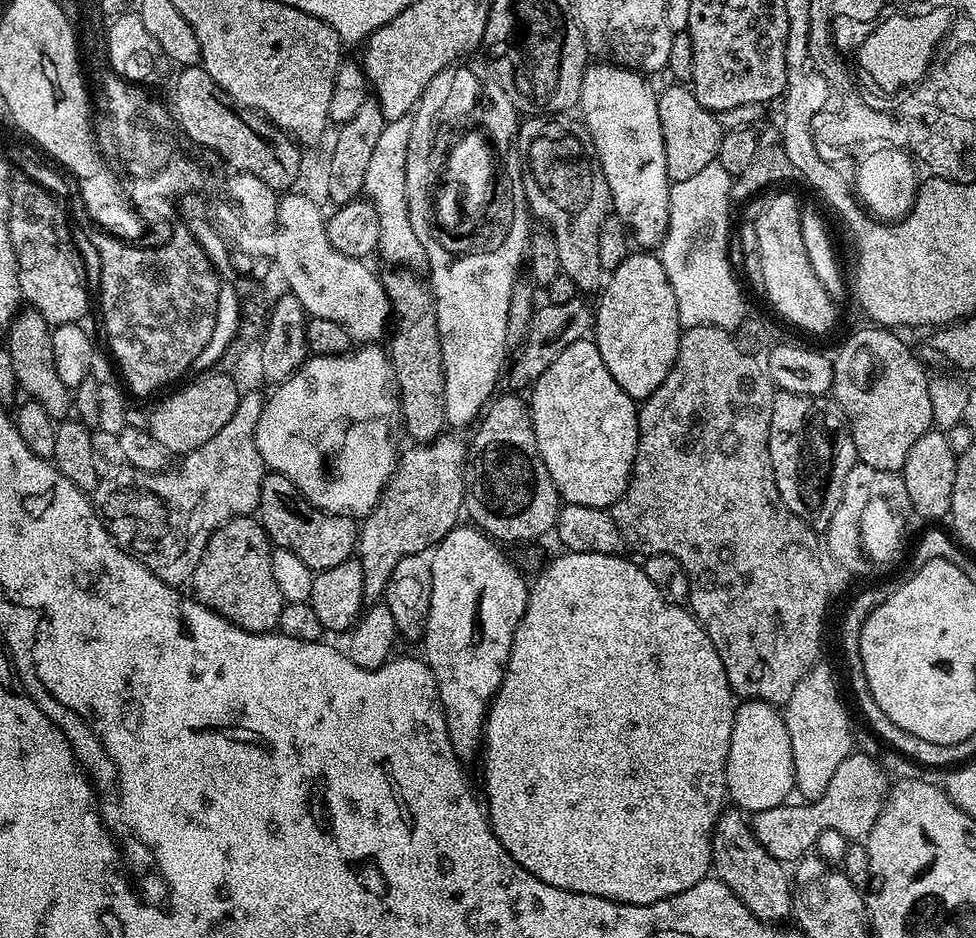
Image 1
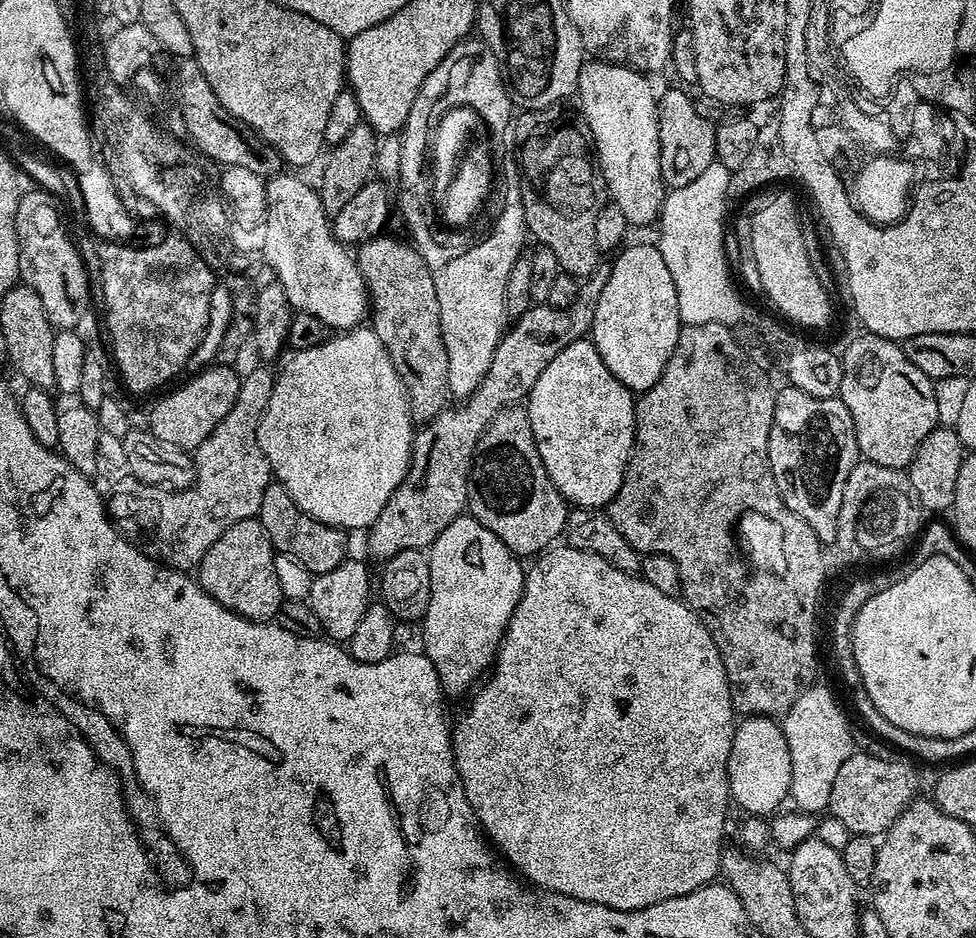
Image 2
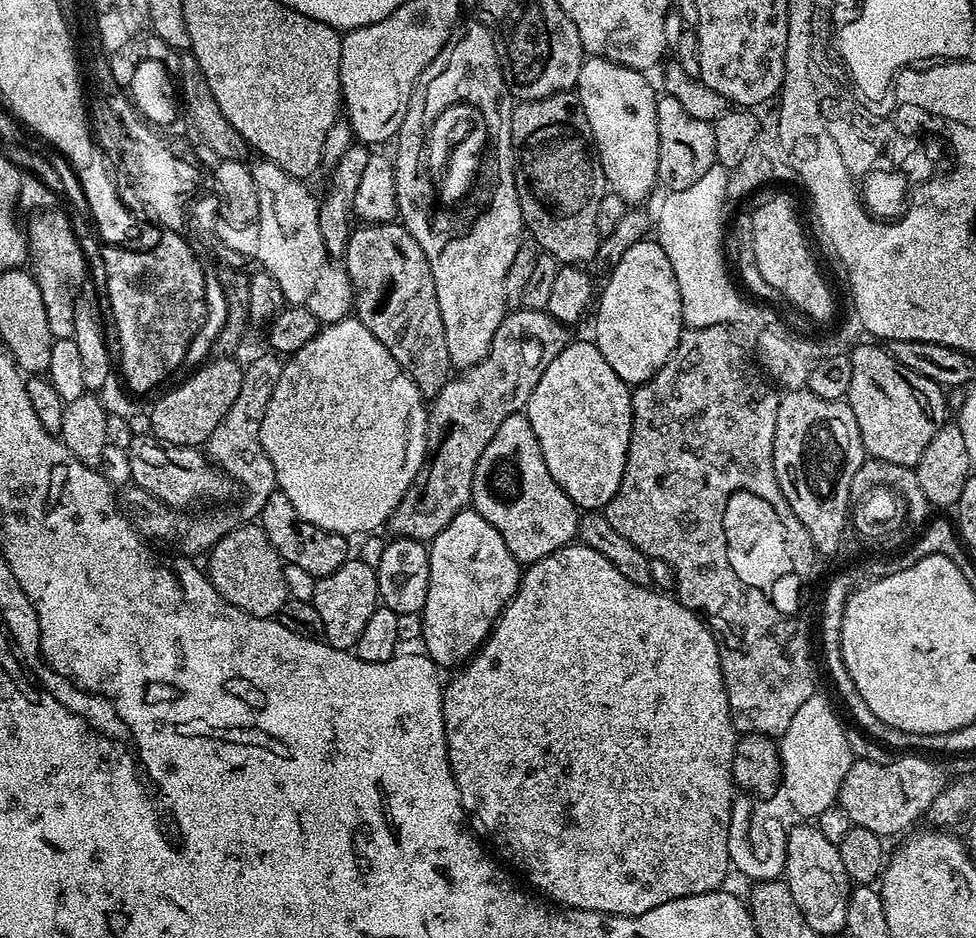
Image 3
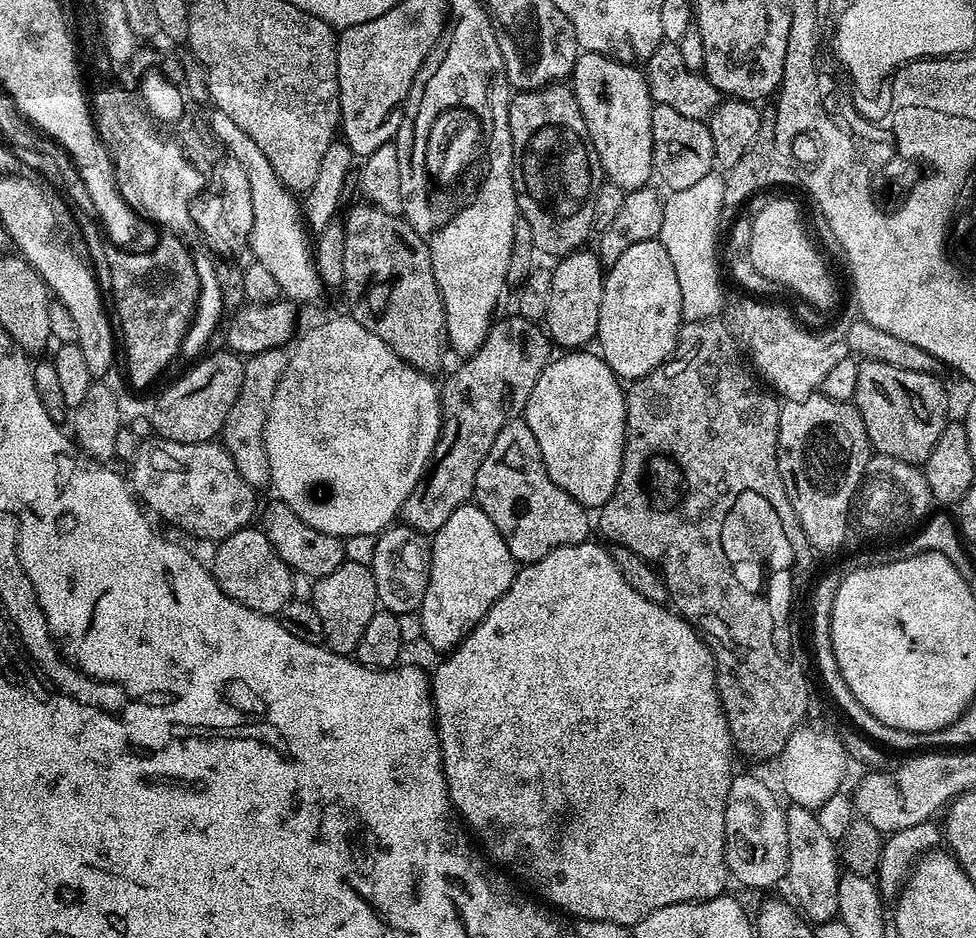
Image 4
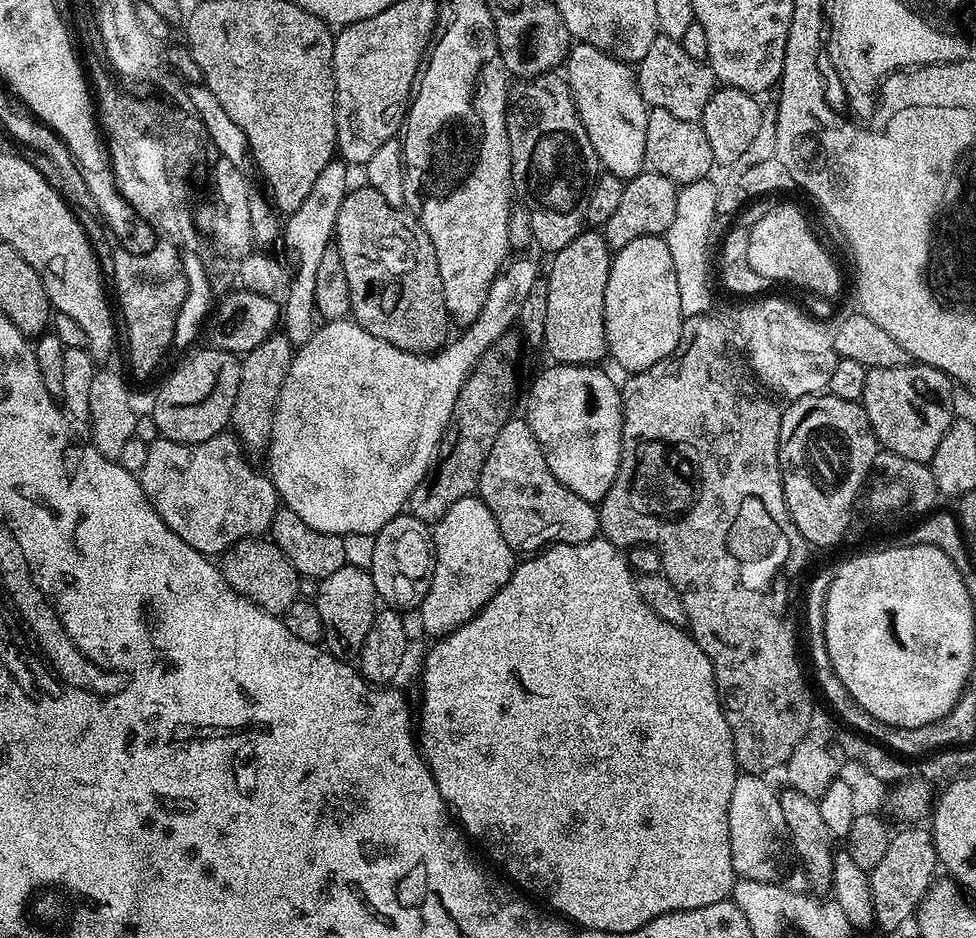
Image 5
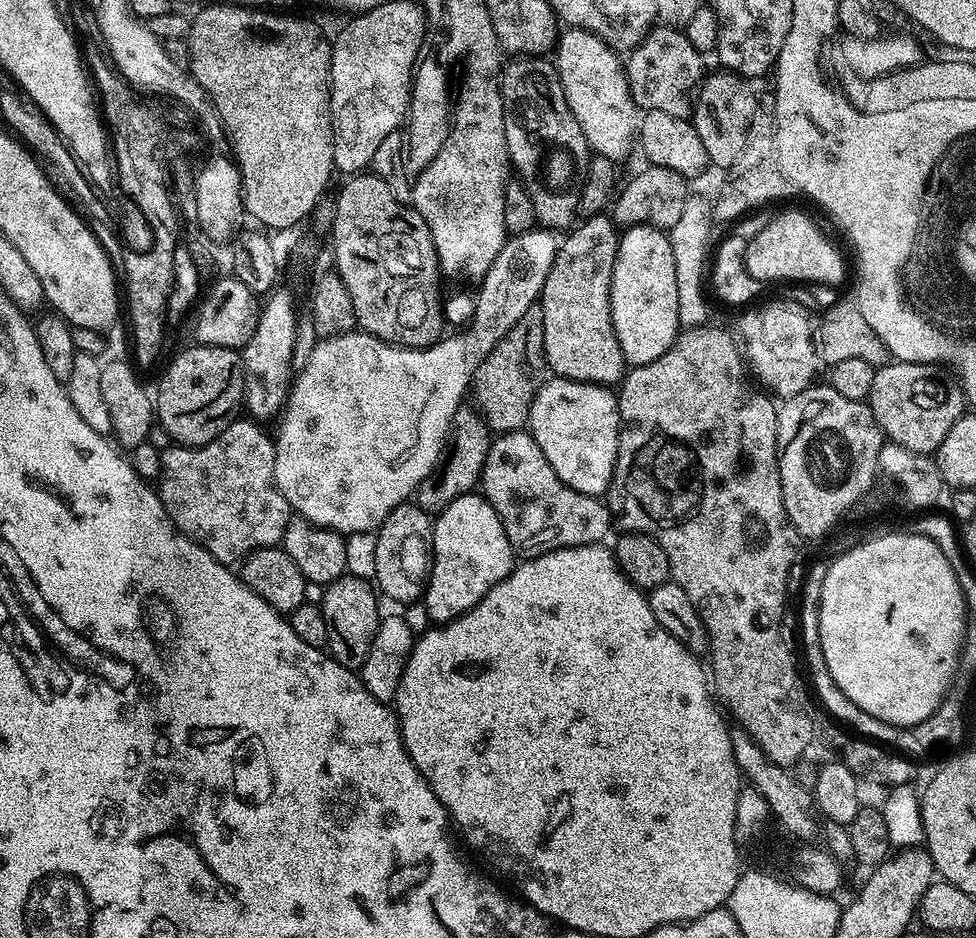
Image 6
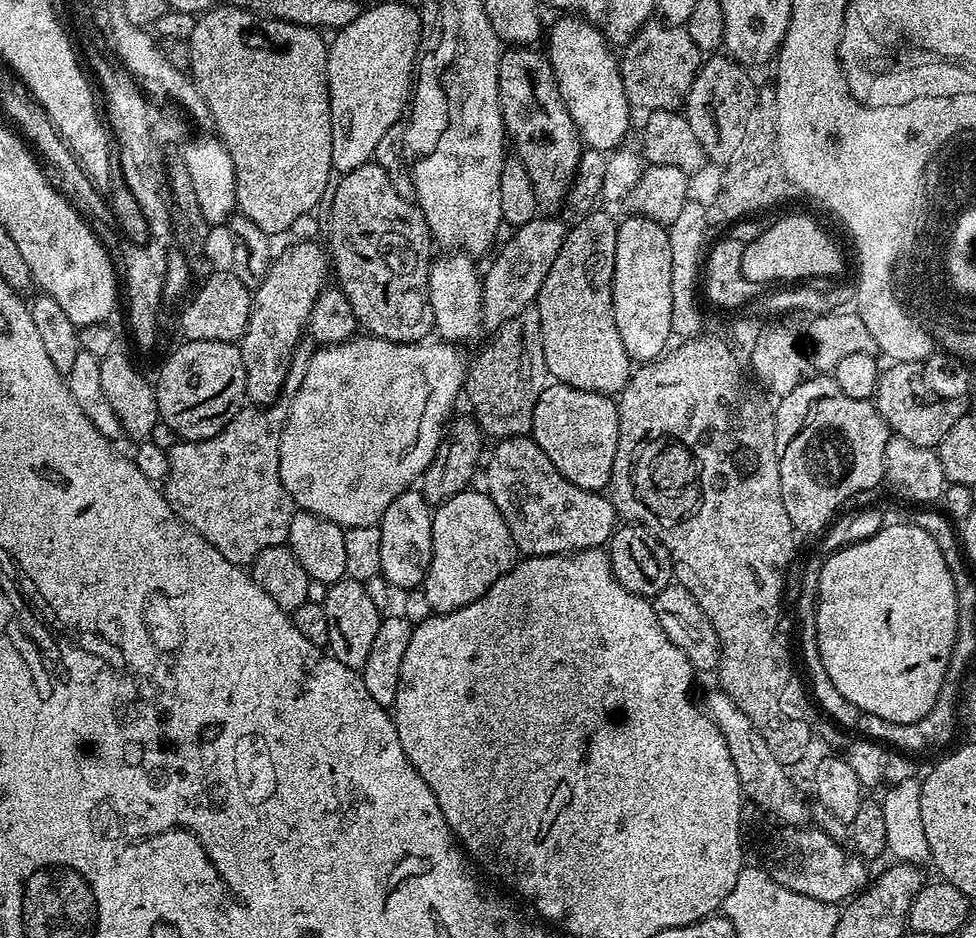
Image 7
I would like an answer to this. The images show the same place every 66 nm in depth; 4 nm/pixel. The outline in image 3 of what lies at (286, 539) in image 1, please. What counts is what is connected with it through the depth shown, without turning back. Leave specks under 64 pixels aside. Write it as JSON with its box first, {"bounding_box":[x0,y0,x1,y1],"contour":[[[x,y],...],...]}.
{"bounding_box":[258,490,349,578],"contour":[[[279,490],[272,492],[270,498],[266,498],[266,506],[262,506],[258,523],[264,529],[266,538],[270,538],[280,559],[285,564],[293,564],[306,570],[306,574],[311,576],[319,578],[326,574],[334,574],[334,570],[338,570],[338,566],[342,566],[344,561],[349,559],[349,537],[327,532],[306,522],[306,518],[302,518],[298,510],[294,510],[290,498],[286,498],[286,494]]]}

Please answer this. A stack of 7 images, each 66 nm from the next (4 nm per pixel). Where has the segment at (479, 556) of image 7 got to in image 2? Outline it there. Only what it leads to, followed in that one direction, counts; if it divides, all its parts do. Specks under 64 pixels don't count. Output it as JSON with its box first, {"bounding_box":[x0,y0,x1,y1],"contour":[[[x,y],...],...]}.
{"bounding_box":[422,514,526,697],"contour":[[[471,514],[454,518],[454,522],[450,522],[450,526],[438,534],[427,553],[430,562],[430,606],[422,621],[422,651],[430,658],[430,662],[434,662],[440,687],[445,693],[449,697],[460,696],[464,691],[467,693],[493,667],[496,653],[500,650],[500,639],[508,629],[518,602],[524,597],[526,568],[520,565],[523,563],[493,532],[486,530],[486,526],[482,526],[482,522],[478,522]]]}

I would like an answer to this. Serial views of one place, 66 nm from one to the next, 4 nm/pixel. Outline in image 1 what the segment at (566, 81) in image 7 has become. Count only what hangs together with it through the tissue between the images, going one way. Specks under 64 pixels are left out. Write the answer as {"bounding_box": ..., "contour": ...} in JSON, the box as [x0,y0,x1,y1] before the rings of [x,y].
{"bounding_box":[579,62,670,249],"contour":[[[596,62],[584,71],[580,91],[579,115],[582,117],[590,138],[594,142],[596,160],[606,174],[610,186],[612,207],[628,226],[631,239],[636,240],[641,249],[655,249],[664,240],[670,218],[670,181],[666,170],[666,150],[662,142],[662,126],[658,122],[658,92],[647,84],[645,77],[619,64]]]}

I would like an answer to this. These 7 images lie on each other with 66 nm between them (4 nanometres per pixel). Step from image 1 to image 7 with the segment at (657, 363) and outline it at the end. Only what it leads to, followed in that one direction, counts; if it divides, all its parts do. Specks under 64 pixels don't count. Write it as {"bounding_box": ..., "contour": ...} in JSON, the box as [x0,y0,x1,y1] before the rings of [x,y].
{"bounding_box":[614,215,674,362],"contour":[[[625,215],[619,221],[616,230],[616,257],[614,258],[614,322],[618,326],[618,335],[622,337],[622,346],[633,362],[647,362],[663,356],[673,339],[670,314],[674,310],[674,297],[670,287],[670,238],[665,225],[652,221],[646,216]]]}

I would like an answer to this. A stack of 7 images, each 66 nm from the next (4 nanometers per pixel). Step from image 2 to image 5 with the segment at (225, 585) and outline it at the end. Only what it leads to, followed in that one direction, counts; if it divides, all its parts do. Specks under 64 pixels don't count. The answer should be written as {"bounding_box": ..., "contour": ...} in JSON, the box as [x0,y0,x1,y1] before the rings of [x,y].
{"bounding_box":[222,539,300,614],"contour":[[[271,539],[240,540],[233,548],[223,553],[223,560],[222,571],[229,586],[239,596],[246,597],[267,612],[282,614],[286,606],[293,604],[300,596],[300,573],[294,570],[286,554],[282,554],[282,550],[278,550],[278,546],[273,544]]]}

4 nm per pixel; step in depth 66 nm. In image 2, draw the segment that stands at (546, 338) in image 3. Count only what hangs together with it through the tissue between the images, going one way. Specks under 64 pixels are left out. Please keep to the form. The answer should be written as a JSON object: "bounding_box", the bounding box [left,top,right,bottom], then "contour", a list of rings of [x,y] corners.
{"bounding_box":[366,271,609,562],"contour":[[[592,271],[579,285],[575,301],[568,308],[536,304],[529,308],[526,314],[517,317],[513,323],[516,325],[513,328],[511,325],[500,337],[498,346],[494,350],[494,358],[490,362],[490,370],[480,385],[472,391],[471,396],[457,403],[460,404],[457,408],[455,406],[445,408],[435,418],[427,421],[421,427],[424,428],[421,432],[419,429],[415,433],[412,441],[412,464],[408,468],[406,478],[398,486],[398,490],[394,490],[390,502],[382,506],[382,514],[378,514],[378,518],[366,532],[368,548],[380,559],[380,562],[387,562],[391,556],[402,550],[431,548],[438,534],[446,530],[446,526],[450,526],[454,518],[465,515],[468,507],[468,485],[472,475],[472,461],[476,459],[476,447],[480,444],[482,434],[488,429],[488,423],[503,408],[511,408],[517,402],[523,401],[534,386],[534,382],[538,382],[538,374],[542,374],[542,370],[546,370],[546,366],[550,366],[550,362],[554,362],[556,355],[562,354],[562,350],[566,350],[570,342],[583,340],[591,333],[594,313],[598,310],[598,301],[607,282],[609,282],[608,277],[598,276],[597,272]]]}

